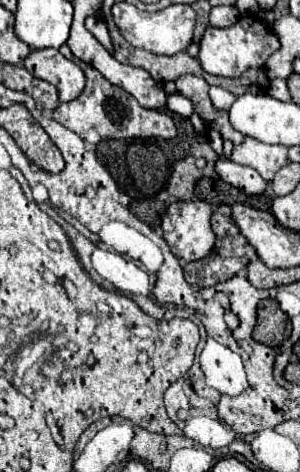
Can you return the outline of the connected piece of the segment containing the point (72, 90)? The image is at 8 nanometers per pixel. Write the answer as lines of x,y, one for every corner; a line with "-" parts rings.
45,48
45,50
33,50
23,66
37,78
57,86
59,100
69,102
77,98
85,86
85,74
83,70
67,60
59,50

